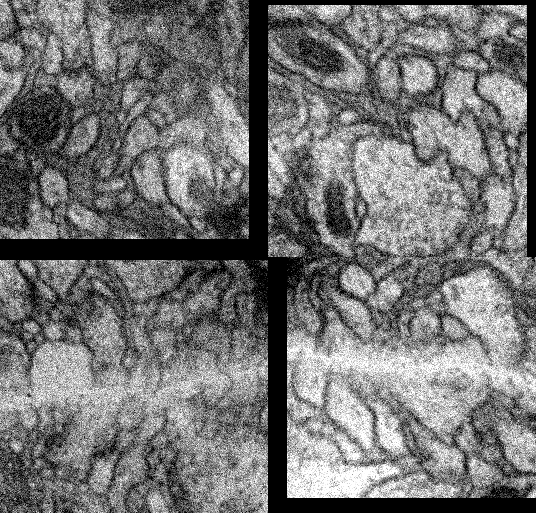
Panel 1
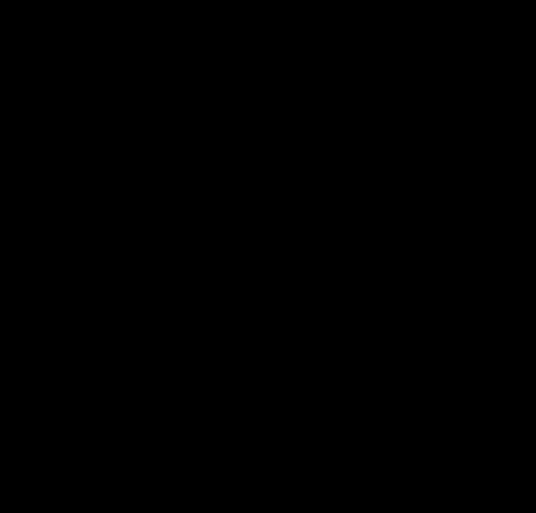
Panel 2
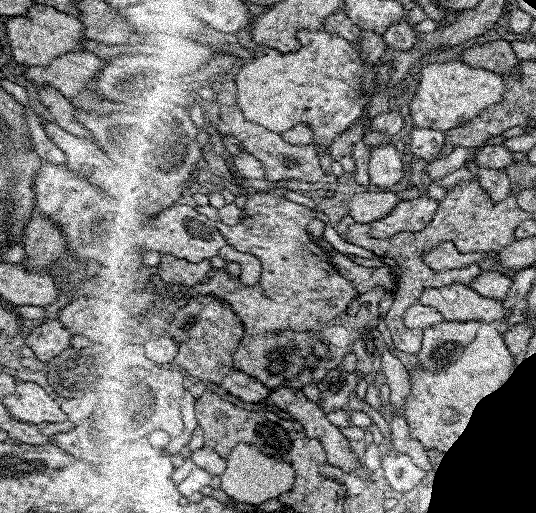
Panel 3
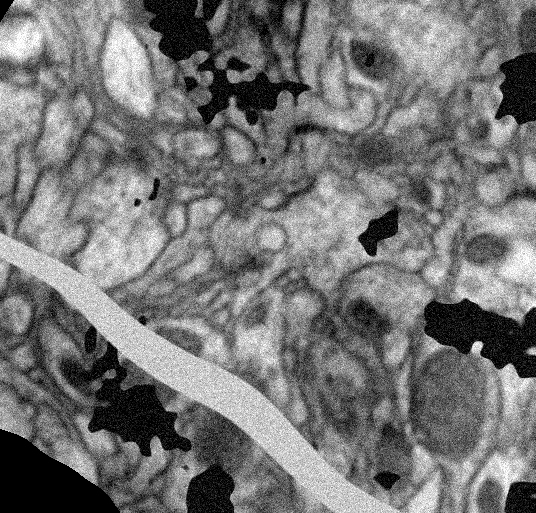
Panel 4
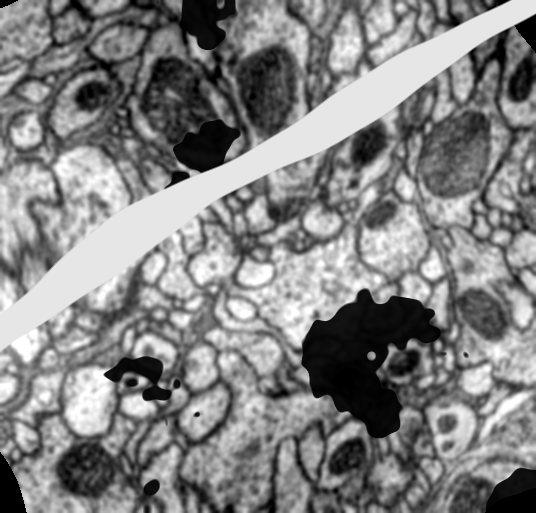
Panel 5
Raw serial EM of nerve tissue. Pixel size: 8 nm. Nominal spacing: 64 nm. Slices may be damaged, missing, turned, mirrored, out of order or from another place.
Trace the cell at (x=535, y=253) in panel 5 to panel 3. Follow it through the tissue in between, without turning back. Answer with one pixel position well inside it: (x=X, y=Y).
(x=199, y=478)

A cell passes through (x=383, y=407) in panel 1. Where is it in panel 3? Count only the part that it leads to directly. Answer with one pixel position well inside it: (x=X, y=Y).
(x=493, y=285)

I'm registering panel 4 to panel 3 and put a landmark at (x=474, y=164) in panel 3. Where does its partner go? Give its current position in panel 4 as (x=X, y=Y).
(x=190, y=64)

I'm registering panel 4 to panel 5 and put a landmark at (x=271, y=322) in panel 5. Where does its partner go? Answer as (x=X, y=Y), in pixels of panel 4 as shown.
(x=299, y=194)

